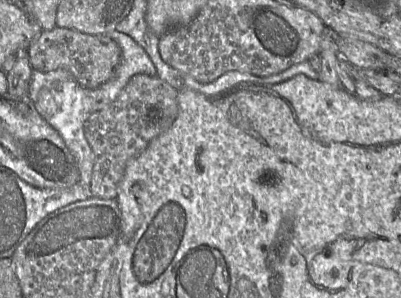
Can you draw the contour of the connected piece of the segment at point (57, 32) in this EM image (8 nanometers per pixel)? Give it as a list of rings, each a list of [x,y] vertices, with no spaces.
[[[56,26],[50,31],[42,31],[28,48],[28,58],[32,69],[50,72],[59,68],[68,70],[87,89],[95,89],[110,80],[121,60],[121,49],[104,34],[87,34],[74,29]]]

